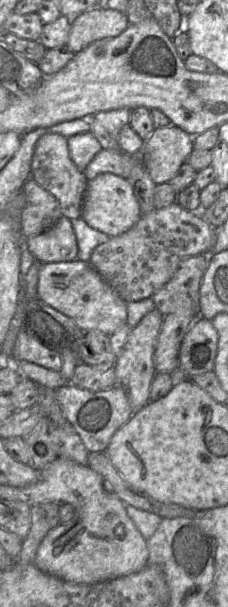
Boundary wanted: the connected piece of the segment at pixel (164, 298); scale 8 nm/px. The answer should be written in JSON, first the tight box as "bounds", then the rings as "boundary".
{"bounds":[151,255,207,318],"boundary":[[[197,255],[183,260],[176,273],[151,299],[163,315],[179,314],[200,318],[199,289],[207,270],[207,255]]]}

